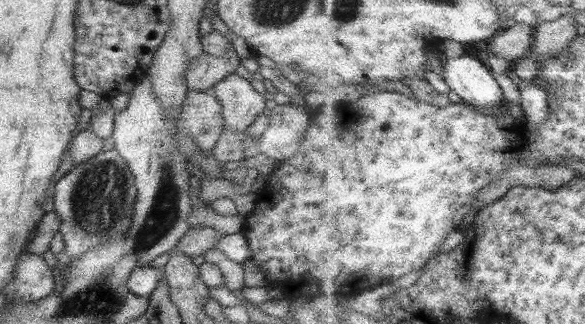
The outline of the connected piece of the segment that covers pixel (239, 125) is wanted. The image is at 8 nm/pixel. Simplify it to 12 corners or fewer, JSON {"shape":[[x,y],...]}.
{"shape":[[239,72],[211,93],[220,104],[223,128],[244,132],[267,98]]}

